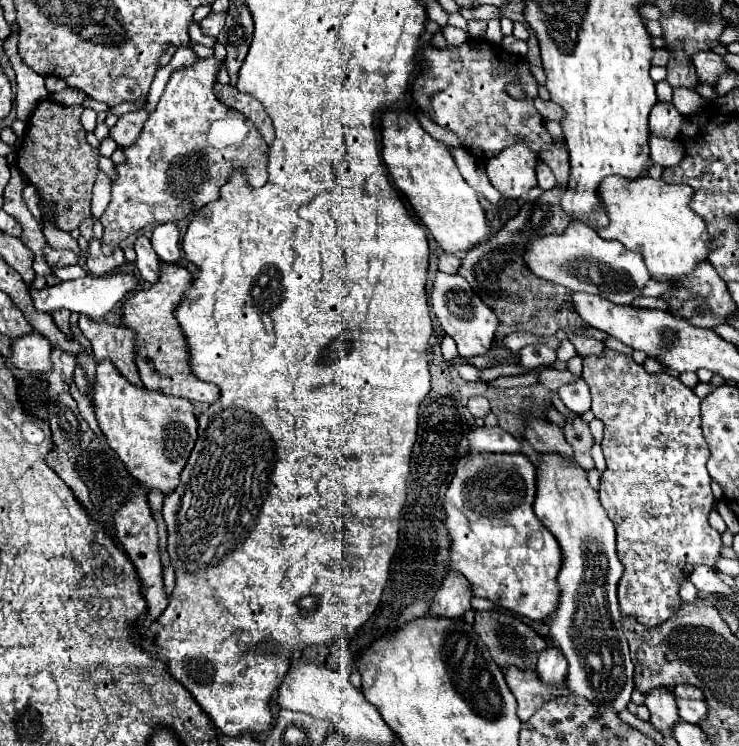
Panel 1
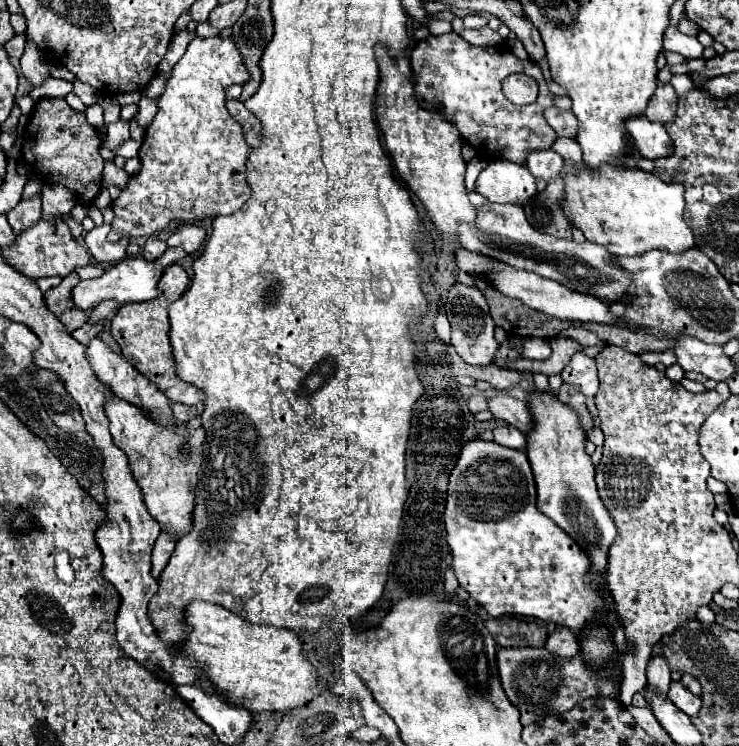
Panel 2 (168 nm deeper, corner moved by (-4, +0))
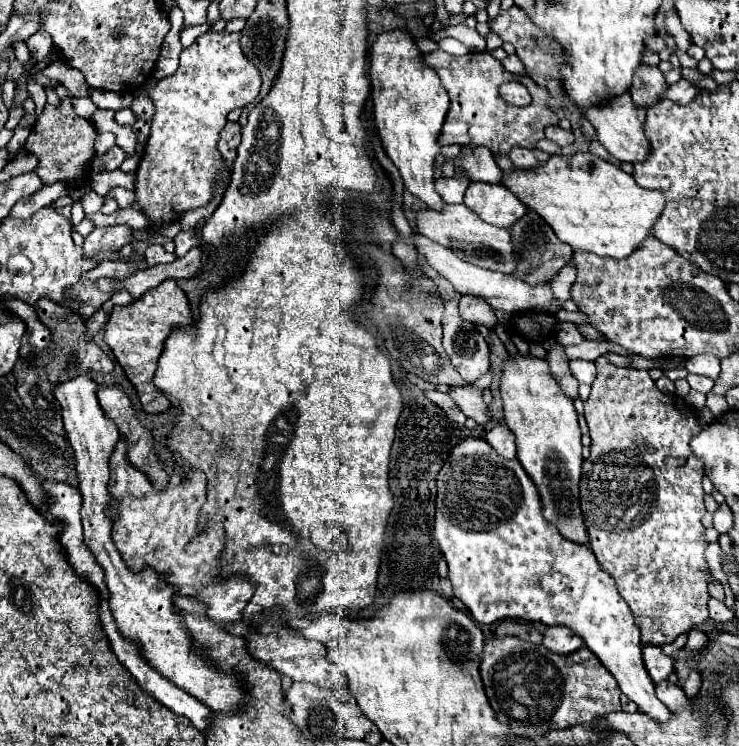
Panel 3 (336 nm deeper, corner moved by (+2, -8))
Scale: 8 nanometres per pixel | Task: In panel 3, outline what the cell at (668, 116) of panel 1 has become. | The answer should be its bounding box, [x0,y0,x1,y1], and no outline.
[629,66,665,106]

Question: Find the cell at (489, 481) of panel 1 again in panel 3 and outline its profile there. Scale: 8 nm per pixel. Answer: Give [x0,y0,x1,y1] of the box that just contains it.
[433,436,669,722]

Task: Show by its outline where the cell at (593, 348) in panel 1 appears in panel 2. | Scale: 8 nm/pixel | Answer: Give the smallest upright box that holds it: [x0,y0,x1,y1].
[563,328,601,346]

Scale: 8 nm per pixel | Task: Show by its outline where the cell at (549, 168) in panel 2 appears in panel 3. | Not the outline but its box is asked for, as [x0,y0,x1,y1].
[509,148,549,168]

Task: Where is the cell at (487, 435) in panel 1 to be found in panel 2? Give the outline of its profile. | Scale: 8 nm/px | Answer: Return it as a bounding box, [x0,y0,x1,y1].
[493,426,527,450]

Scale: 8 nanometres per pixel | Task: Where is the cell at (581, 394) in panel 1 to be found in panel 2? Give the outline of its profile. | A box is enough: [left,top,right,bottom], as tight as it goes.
[561,352,597,398]

